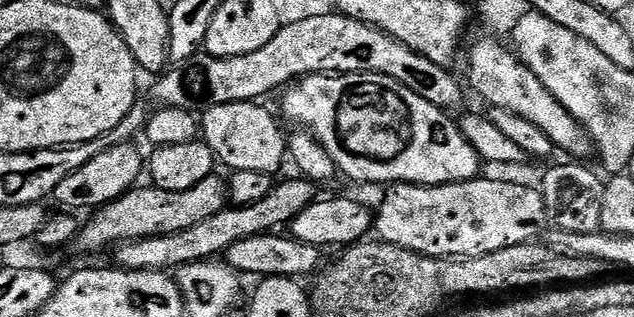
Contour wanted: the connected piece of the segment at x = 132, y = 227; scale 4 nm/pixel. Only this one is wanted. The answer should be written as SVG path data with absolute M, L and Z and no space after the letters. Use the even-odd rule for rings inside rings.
M208 177L203 179L203 183L195 183L191 191L178 193L152 187L134 187L119 200L96 210L90 216L93 218L80 226L75 246L81 253L101 253L104 249L112 250L126 241L142 241L144 237L162 237L187 231L187 227L195 227L195 223L203 223L203 219L211 219L211 215L219 215L219 211L226 209L227 185L219 177Z

